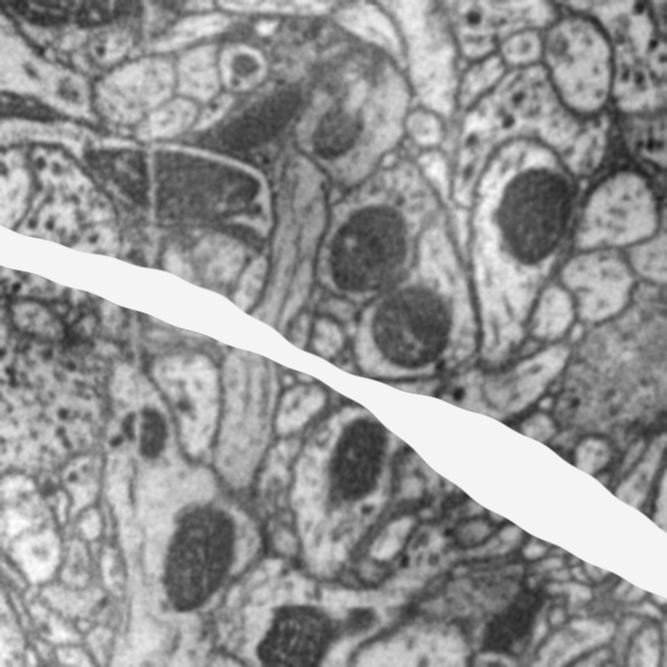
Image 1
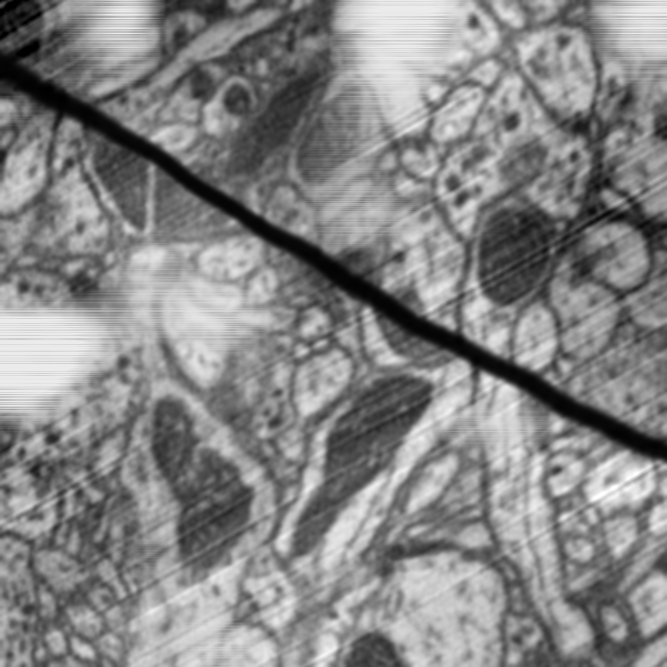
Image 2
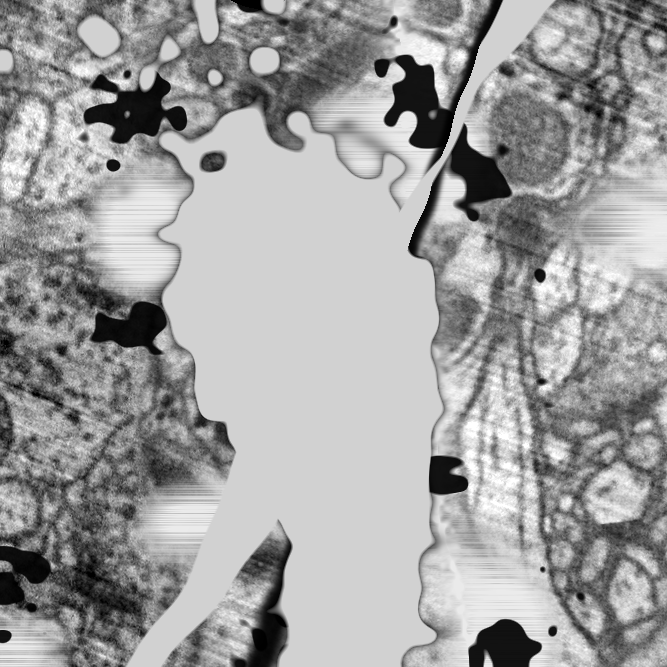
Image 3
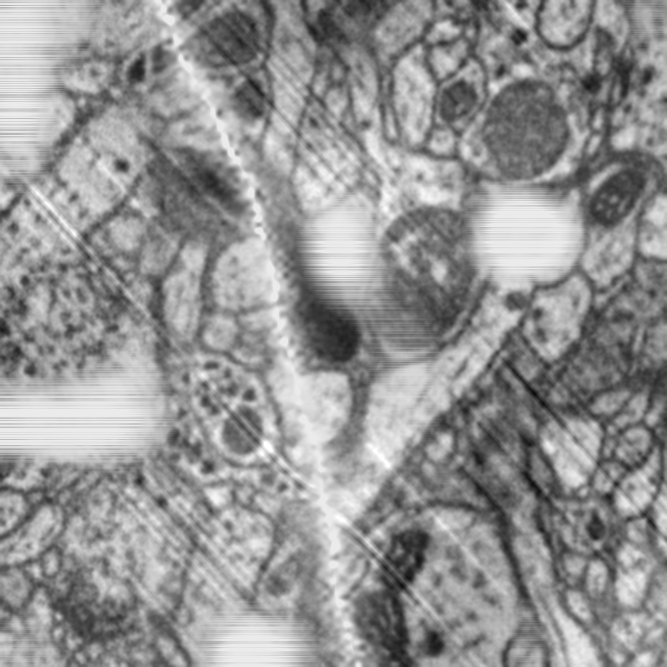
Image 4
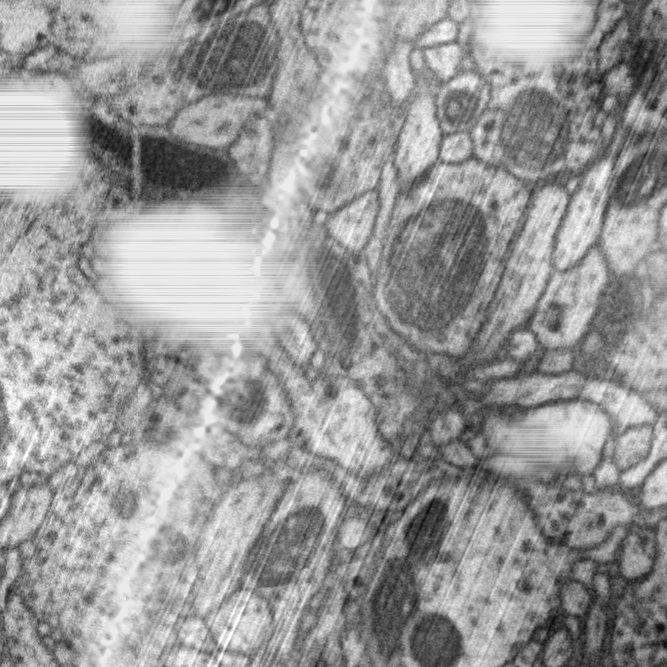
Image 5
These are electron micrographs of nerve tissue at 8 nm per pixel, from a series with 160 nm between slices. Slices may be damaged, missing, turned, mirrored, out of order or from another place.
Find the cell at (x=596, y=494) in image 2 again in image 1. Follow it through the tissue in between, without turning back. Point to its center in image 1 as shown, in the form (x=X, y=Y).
(x=591, y=456)

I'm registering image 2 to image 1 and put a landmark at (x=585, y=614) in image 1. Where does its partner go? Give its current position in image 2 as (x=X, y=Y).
(x=604, y=575)

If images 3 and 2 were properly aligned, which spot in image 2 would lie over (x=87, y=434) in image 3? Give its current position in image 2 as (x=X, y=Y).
(x=99, y=422)

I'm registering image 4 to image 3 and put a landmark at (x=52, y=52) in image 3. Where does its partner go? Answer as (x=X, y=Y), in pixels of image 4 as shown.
(x=69, y=65)

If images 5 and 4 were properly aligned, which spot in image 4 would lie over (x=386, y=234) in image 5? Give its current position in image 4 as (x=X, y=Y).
(x=378, y=231)

